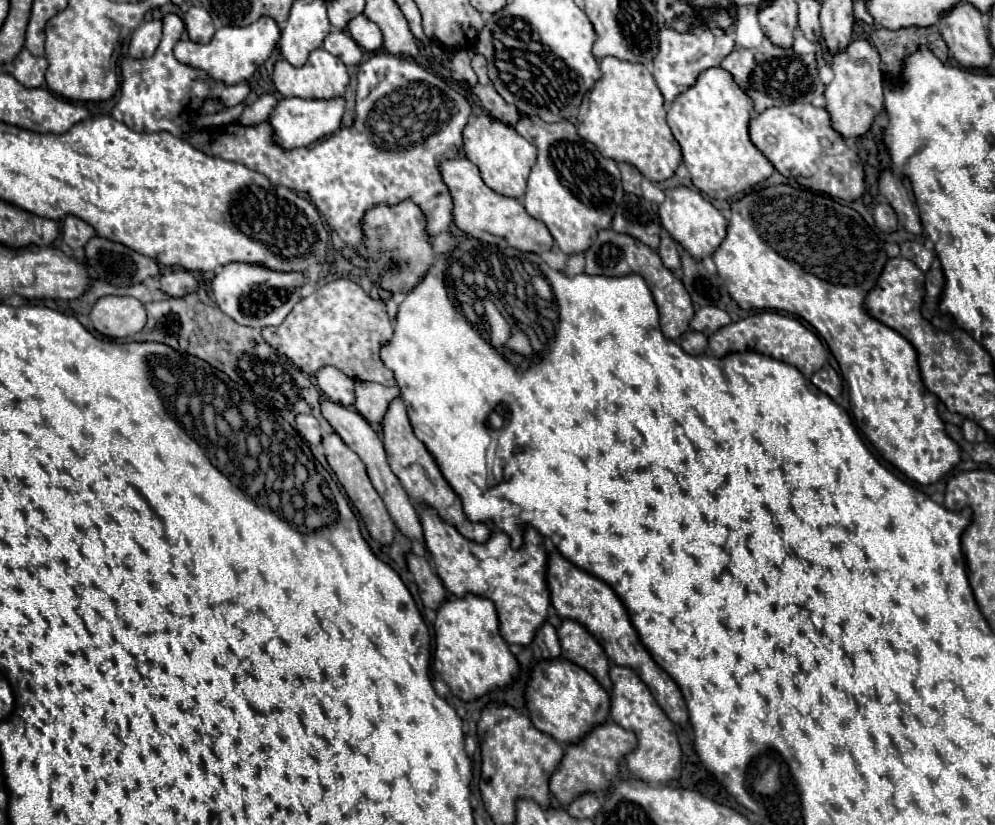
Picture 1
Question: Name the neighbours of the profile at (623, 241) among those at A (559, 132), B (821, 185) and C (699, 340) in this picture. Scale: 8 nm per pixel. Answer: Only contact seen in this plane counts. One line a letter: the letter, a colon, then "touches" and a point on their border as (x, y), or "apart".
A: touches (596, 237)
B: apart
C: touches (681, 334)

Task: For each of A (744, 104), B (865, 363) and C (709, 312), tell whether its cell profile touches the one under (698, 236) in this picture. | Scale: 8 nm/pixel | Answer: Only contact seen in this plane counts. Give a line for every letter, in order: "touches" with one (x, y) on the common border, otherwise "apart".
A: touches (703, 194)
B: touches (723, 238)
C: apart

